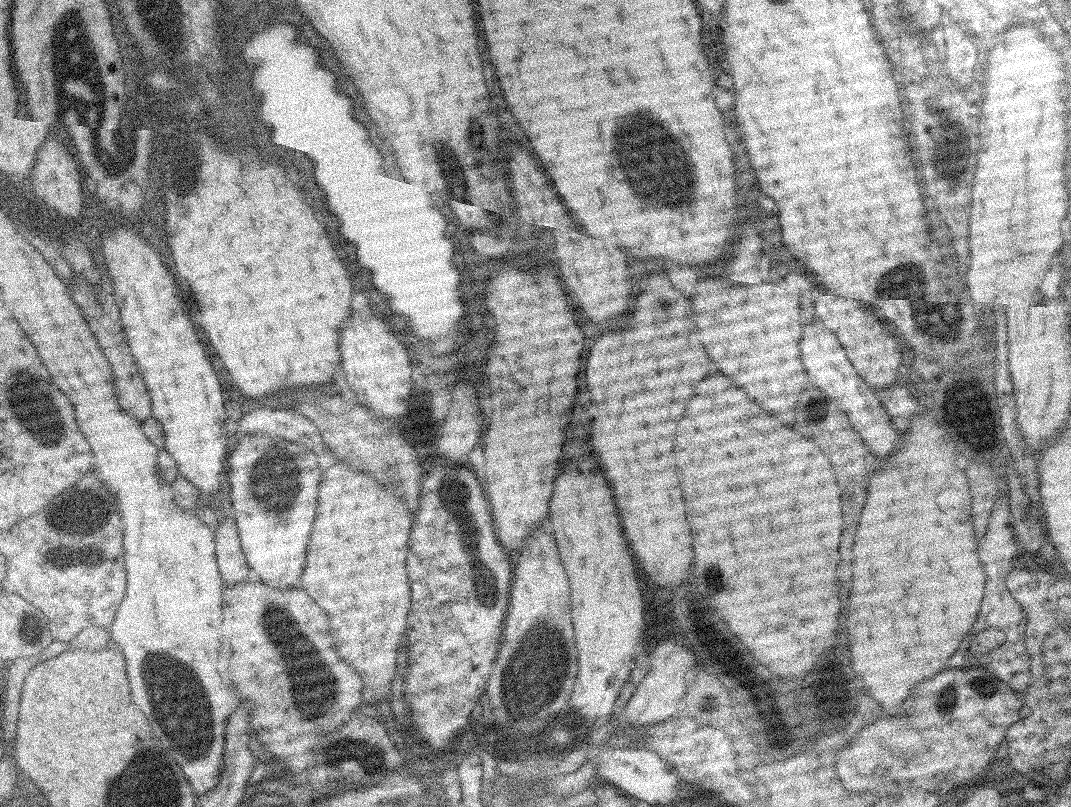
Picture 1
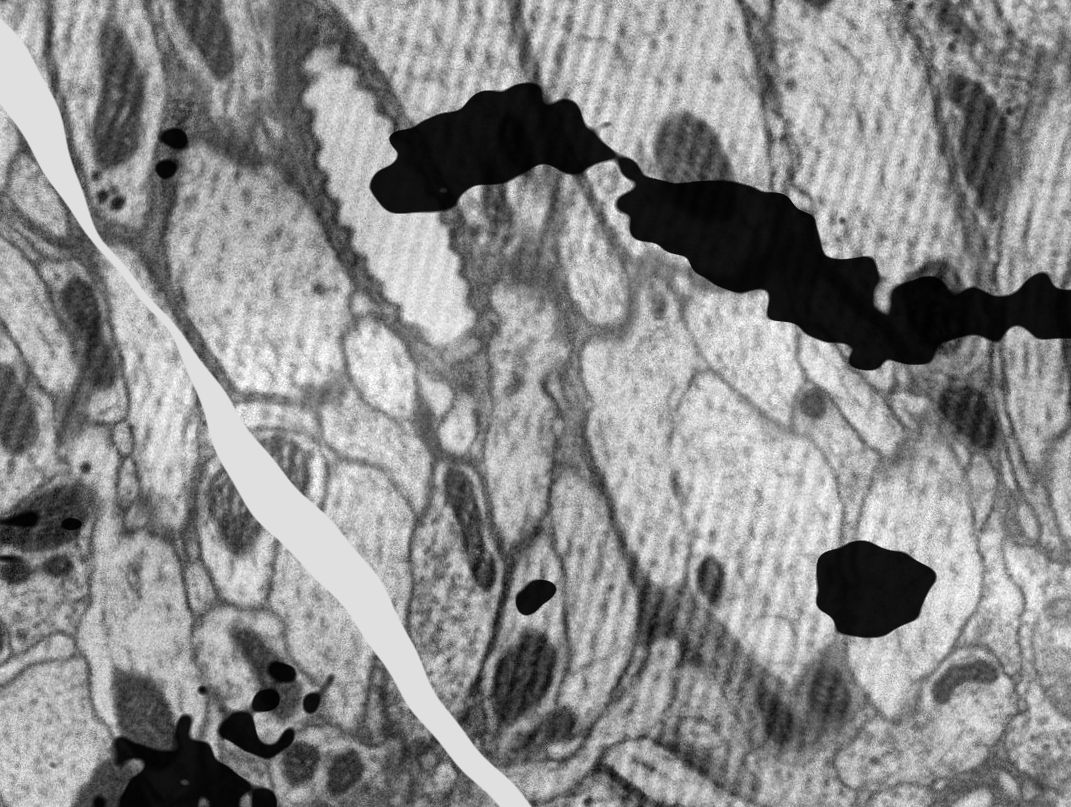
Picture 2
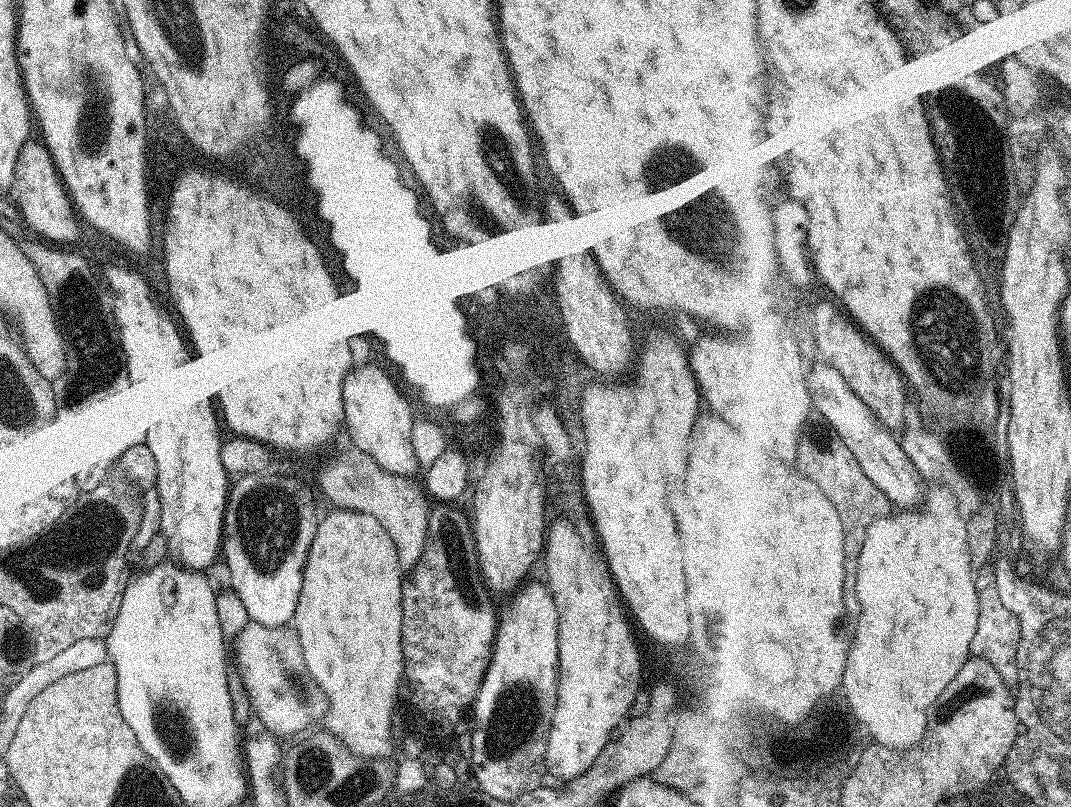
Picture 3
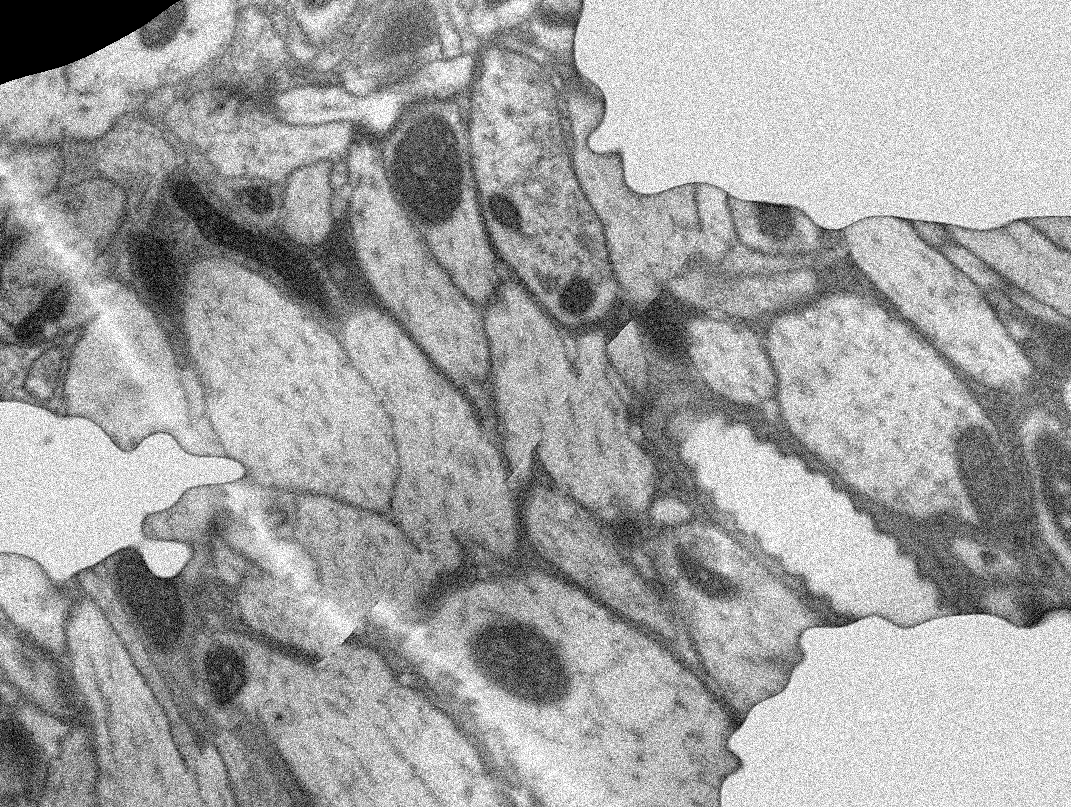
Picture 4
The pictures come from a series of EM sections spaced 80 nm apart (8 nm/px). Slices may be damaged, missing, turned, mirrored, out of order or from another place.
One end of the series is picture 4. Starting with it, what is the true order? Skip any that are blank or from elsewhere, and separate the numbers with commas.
4, 1, 2, 3

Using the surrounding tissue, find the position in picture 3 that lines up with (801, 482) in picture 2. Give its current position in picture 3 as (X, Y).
(801, 510)

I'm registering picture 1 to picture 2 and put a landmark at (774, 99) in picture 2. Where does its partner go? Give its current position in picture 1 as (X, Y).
(739, 108)

